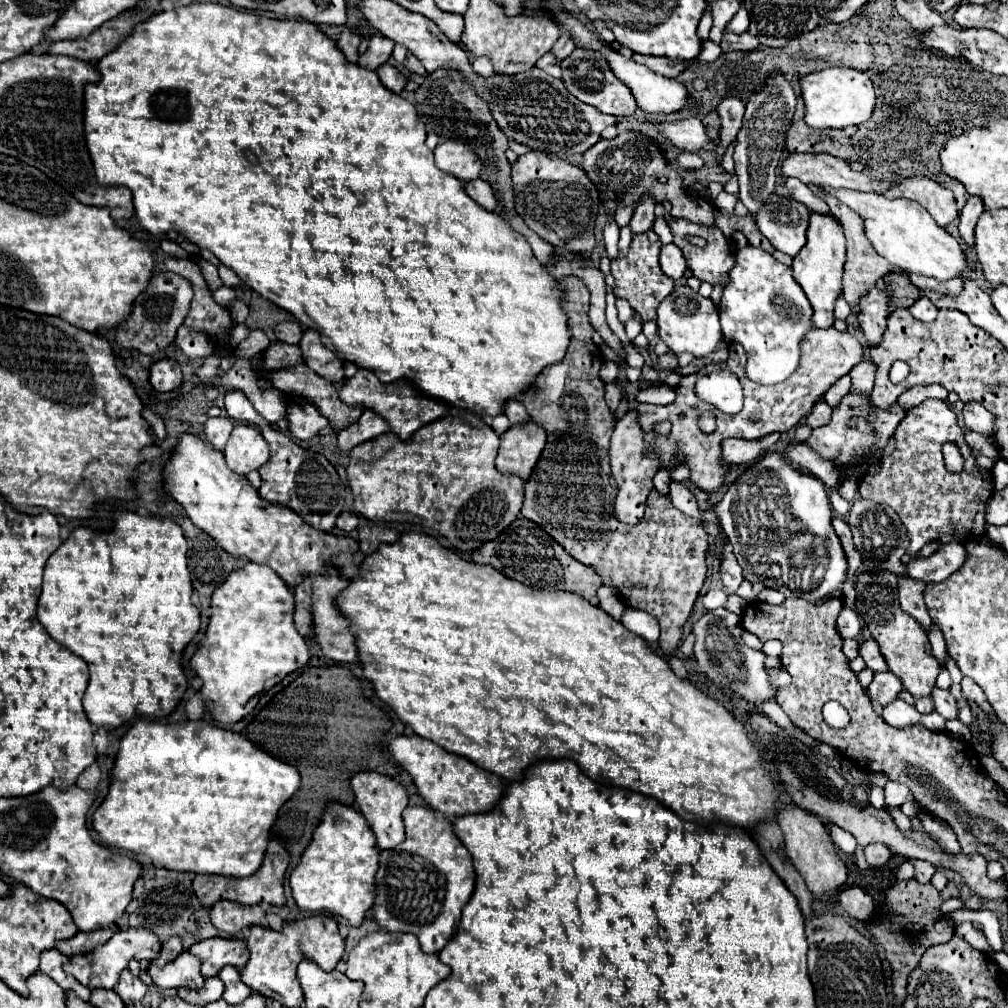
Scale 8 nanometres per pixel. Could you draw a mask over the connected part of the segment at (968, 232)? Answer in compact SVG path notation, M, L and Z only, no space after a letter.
M972 196L966 206L960 210L960 238L968 248L974 248L974 226L980 214L984 212L984 204L978 196Z

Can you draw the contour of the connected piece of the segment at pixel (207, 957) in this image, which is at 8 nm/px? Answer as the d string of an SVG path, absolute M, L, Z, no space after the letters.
M208 938L208 940L194 944L188 952L202 960L204 978L216 976L228 964L242 968L242 966L246 966L246 962L250 958L246 942L236 940L236 938L230 938L230 940L228 938Z

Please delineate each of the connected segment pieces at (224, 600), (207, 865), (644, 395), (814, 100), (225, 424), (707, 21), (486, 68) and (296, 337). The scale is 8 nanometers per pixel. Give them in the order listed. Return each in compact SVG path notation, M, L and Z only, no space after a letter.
M248 562L244 568L234 570L226 578L226 582L218 586L212 594L210 614L212 616L204 642L190 664L204 682L200 694L206 702L208 712L212 714L212 720L226 726L240 722L244 716L248 716L258 704L252 702L256 696L266 694L278 682L282 682L284 676L296 672L298 668L304 668L310 660L310 650L306 638L300 636L294 628L294 594L288 586L284 586L282 578L274 574L274 570L270 570L268 566Z
M141 718L122 738L110 792L94 814L94 830L106 844L146 854L168 870L248 878L262 866L278 810L298 788L300 774L294 766L268 756L236 732L204 720L164 724Z
M656 386L656 388L646 388L636 394L638 402L656 402L656 404L670 404L674 400L674 390L672 386Z
M826 68L800 78L804 98L804 122L810 128L848 128L866 122L874 110L874 86L866 72L850 68Z
M226 416L208 418L206 424L204 424L204 436L206 436L206 442L208 442L214 450L222 452L226 440L228 440L228 436L230 436L230 432L232 432L232 428L234 428L234 424L232 424L232 420L226 418Z
M706 10L704 16L702 16L702 20L700 20L700 24L698 24L698 38L700 38L702 42L708 40L708 32L710 32L710 28L712 28L712 18L710 18L710 12Z
M474 58L472 60L472 70L474 74L478 74L480 78L490 78L492 74L492 64L488 58Z
M280 322L274 328L276 340L284 342L284 344L298 344L302 338L302 326L298 322Z

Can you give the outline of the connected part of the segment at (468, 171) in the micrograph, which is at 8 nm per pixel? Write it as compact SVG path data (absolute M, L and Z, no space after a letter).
M448 140L444 144L438 144L434 148L434 156L436 156L436 166L440 170L454 174L462 182L470 182L470 180L474 180L474 178L480 176L482 162L462 142Z

